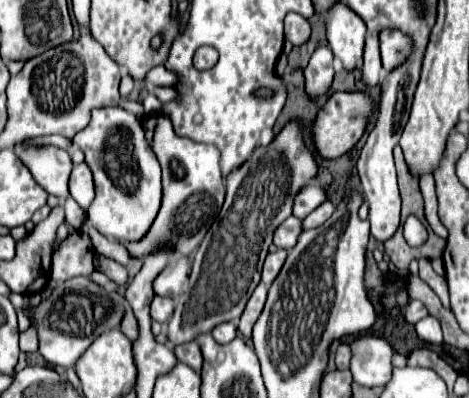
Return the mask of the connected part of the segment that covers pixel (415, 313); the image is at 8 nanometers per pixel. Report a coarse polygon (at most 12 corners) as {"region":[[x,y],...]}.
{"region":[[411,300],[403,310],[409,324],[429,316],[419,300]]}

